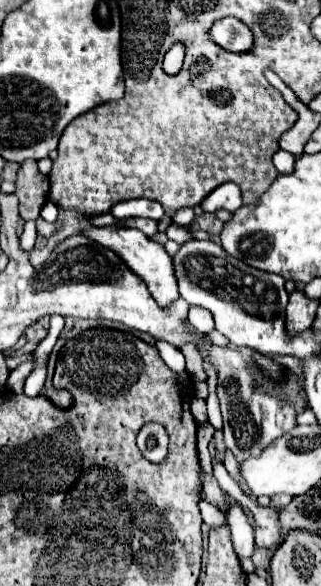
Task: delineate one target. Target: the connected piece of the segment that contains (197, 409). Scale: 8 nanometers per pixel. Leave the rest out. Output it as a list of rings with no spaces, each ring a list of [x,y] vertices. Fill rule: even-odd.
[[[195,397],[195,399],[191,401],[191,413],[193,413],[193,417],[195,417],[199,423],[205,423],[205,421],[207,421],[207,409],[205,409],[205,401]]]

